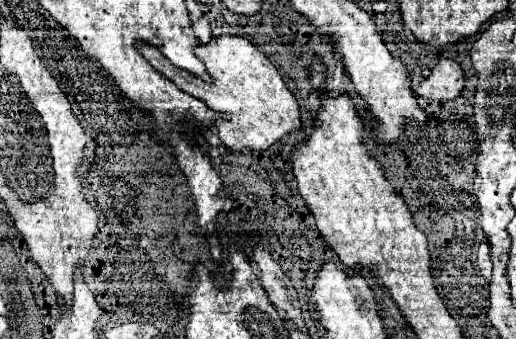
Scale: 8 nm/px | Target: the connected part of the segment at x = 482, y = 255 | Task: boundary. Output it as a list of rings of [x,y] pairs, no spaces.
[[[481,243],[479,251],[477,251],[477,267],[479,267],[479,273],[481,273],[483,277],[491,277],[493,263],[491,263],[491,251],[489,251],[489,243]]]

